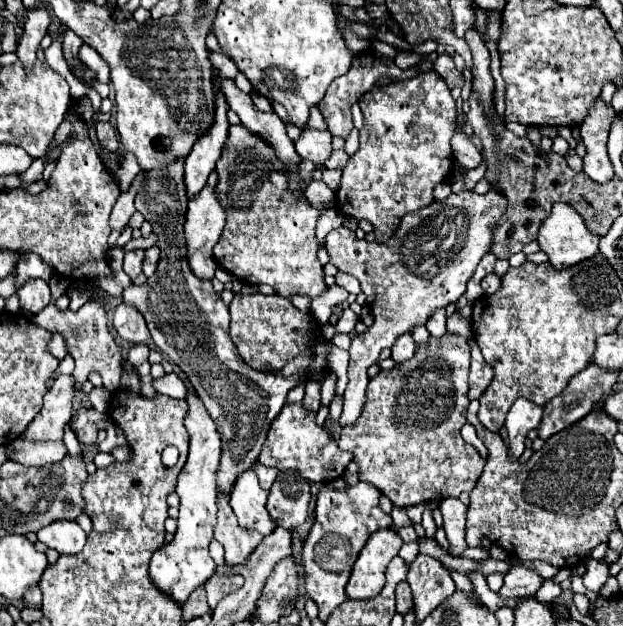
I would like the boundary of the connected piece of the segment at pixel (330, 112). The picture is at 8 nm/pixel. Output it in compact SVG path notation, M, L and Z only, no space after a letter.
M368 49L368 51L360 53L360 55L356 55L354 61L352 61L352 69L350 69L348 73L344 73L342 77L338 77L338 79L328 87L324 99L318 103L318 109L322 111L324 121L326 121L326 125L328 125L328 131L332 133L332 137L342 137L342 139L348 137L348 133L354 129L354 125L352 125L352 115L350 115L350 107L354 105L356 99L360 99L362 93L370 91L382 77L390 77L392 81L406 81L406 79L416 77L416 75L418 75L418 65L414 65L414 67L410 67L410 69L400 69L400 67L396 67L394 61L382 57L382 55L376 53L374 49Z

